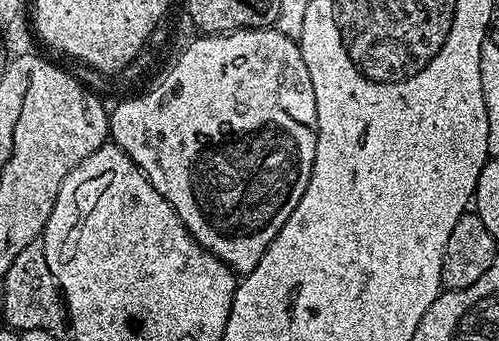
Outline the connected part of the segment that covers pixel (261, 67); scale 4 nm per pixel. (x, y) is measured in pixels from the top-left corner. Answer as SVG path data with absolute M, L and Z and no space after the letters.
M242 28L236 32L222 34L203 34L186 45L187 48L179 56L179 61L171 68L171 73L156 86L152 92L144 96L135 96L132 100L123 100L109 112L109 136L115 147L126 154L136 166L145 173L147 180L173 206L177 218L189 230L189 234L207 252L212 252L218 260L224 260L236 274L246 274L257 266L261 254L277 238L281 226L285 226L285 218L293 214L297 202L301 202L301 194L305 194L305 186L309 186L309 174L313 170L313 158L317 150L317 102L313 98L313 82L309 82L309 70L305 70L305 58L301 58L301 50L296 41L290 40L279 29Z

